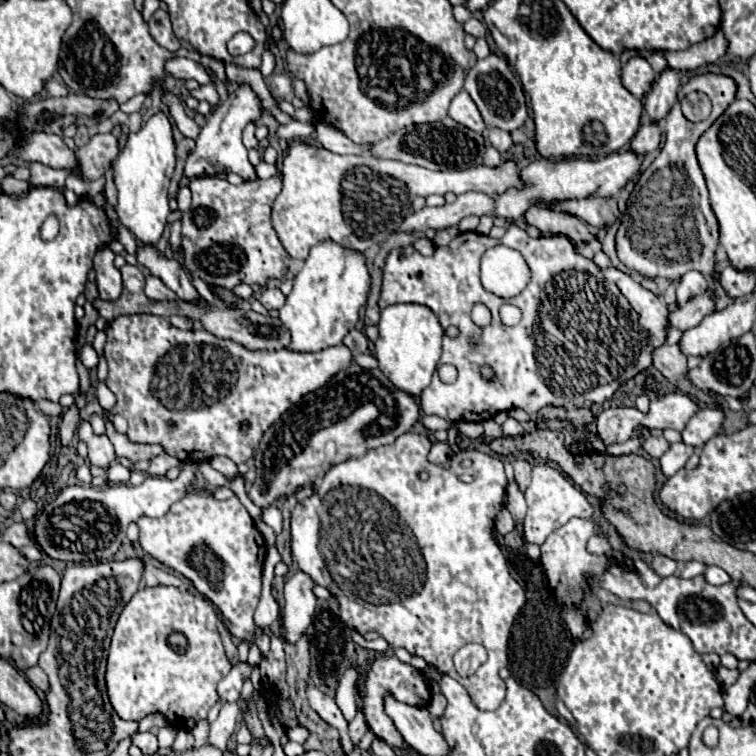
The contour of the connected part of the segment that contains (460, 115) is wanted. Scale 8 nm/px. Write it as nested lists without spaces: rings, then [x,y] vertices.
[[[466,90],[458,92],[454,96],[454,100],[450,102],[450,110],[448,110],[450,118],[454,118],[458,124],[474,130],[474,132],[482,132],[484,130],[484,120],[474,104],[474,100],[470,98],[470,94]]]

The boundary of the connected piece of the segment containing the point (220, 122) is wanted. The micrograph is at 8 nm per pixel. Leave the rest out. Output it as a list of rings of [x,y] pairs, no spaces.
[[[240,84],[226,102],[222,102],[208,118],[208,122],[202,126],[202,132],[196,140],[196,150],[190,154],[184,174],[186,178],[196,176],[216,176],[220,172],[234,172],[242,176],[244,180],[254,180],[256,170],[248,160],[246,148],[242,144],[242,130],[250,122],[258,122],[264,114],[262,102],[258,100],[258,94],[250,88],[250,84]]]

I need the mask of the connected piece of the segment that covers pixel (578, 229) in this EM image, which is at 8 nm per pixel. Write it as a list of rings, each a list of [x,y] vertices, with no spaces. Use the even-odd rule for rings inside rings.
[[[532,206],[524,214],[524,218],[528,220],[528,224],[536,226],[542,234],[564,234],[572,242],[588,242],[594,238],[582,220],[578,220],[576,216],[570,216],[566,212]]]

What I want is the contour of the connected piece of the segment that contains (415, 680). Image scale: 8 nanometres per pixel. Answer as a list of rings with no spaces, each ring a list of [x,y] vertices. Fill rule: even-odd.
[[[382,656],[382,658],[374,660],[370,664],[370,668],[366,670],[366,682],[364,682],[364,712],[366,712],[366,722],[368,722],[370,730],[378,738],[386,740],[392,748],[400,748],[404,740],[402,740],[400,732],[394,728],[394,722],[384,712],[384,696],[388,692],[394,694],[398,700],[402,700],[406,704],[426,706],[428,700],[430,700],[430,688],[428,688],[428,684],[424,682],[422,674],[416,668],[412,668],[410,664],[400,662],[396,656]]]

